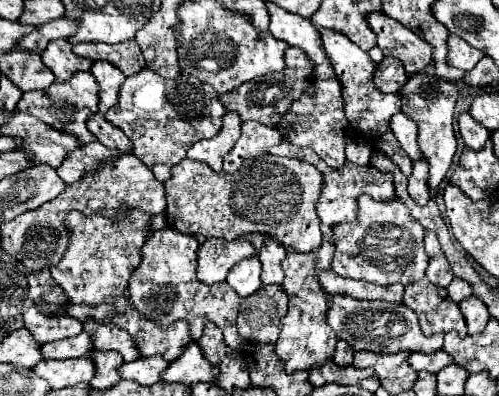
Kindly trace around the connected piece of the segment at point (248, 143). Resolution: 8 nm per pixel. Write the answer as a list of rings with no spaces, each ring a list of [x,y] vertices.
[[[243,122],[241,124],[241,138],[233,146],[233,150],[223,158],[225,172],[237,172],[239,166],[247,158],[257,158],[269,154],[269,148],[281,142],[281,134],[277,128],[259,124],[259,122]]]

